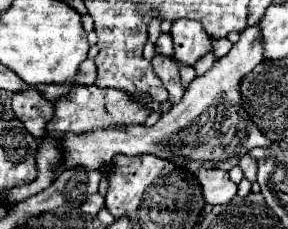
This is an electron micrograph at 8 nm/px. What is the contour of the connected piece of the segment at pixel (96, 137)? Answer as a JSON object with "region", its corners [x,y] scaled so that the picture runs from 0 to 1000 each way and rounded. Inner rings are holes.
{"region":[[[896,109],[861,118],[833,144],[833,170],[826,188],[813,188],[799,231],[757,258],[722,319],[681,336],[646,389],[632,441],[611,450],[583,493],[563,493],[542,546],[403,546],[389,563],[306,572],[278,590],[181,590],[208,616],[215,651],[215,712],[194,738],[194,764],[236,729],[292,729],[313,747],[354,738],[410,668],[521,668],[667,755],[694,729],[750,729],[799,747],[868,651],[931,642],[944,624],[875,537],[875,520],[847,485],[833,415],[833,345],[847,345],[847,328],[861,328],[861,310],[875,310],[903,275],[910,240],[917,205],[903,188]]]}

